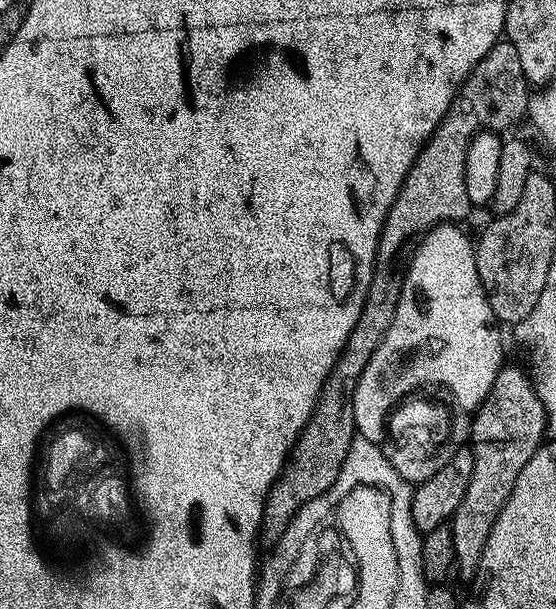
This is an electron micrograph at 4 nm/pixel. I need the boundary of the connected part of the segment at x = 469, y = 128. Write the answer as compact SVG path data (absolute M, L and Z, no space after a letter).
M500 41L493 45L493 49L489 49L489 53L485 53L485 57L481 57L481 61L475 66L474 69L469 73L469 77L459 86L459 92L456 93L455 99L449 105L449 109L445 113L445 117L435 127L435 132L431 134L430 139L427 140L427 144L419 150L418 157L413 161L413 165L409 169L409 173L405 177L405 181L401 185L401 189L397 193L395 203L390 209L387 210L387 220L383 222L383 232L379 235L379 248L375 254L375 268L373 269L373 277L369 281L369 293L365 297L365 305L361 309L361 317L357 321L357 325L353 329L353 333L349 335L349 341L345 341L343 351L337 357L337 361L333 365L333 369L329 373L329 377L325 381L325 385L321 389L319 394L319 400L317 405L313 409L313 413L309 417L309 421L305 425L305 429L300 433L299 440L295 443L295 447L291 451L291 457L287 460L287 466L284 467L283 472L279 474L279 479L271 487L271 492L267 495L267 499L263 502L263 520L259 526L259 534L257 536L258 542L263 543L267 546L267 549L274 548L275 544L279 542L279 539L285 533L285 529L289 529L289 521L298 513L298 511L306 507L309 501L318 499L324 495L324 493L332 487L337 481L337 477L341 473L341 465L345 465L345 457L349 457L349 449L353 445L353 441L357 438L357 432L355 429L355 418L353 417L353 393L357 389L357 381L361 381L361 373L365 373L365 365L369 365L369 357L373 357L373 353L377 353L377 349L381 345L381 341L385 337L385 333L389 329L389 325L393 325L393 317L397 313L397 305L401 301L401 293L403 292L403 282L407 276L407 263L405 262L405 255L403 259L403 250L407 246L410 248L412 244L416 242L417 237L422 236L424 233L431 230L432 227L437 227L441 223L453 223L458 224L459 219L463 219L467 214L473 211L471 202L469 201L469 193L465 193L465 153L467 152L467 146L469 141L475 135L478 135L481 131L493 131L496 133L503 133L506 127L511 127L519 118L526 116L529 111L529 102L527 103L527 90L529 90L529 84L525 73L521 69L521 57L517 57L517 49L513 49L513 45L506 41Z

